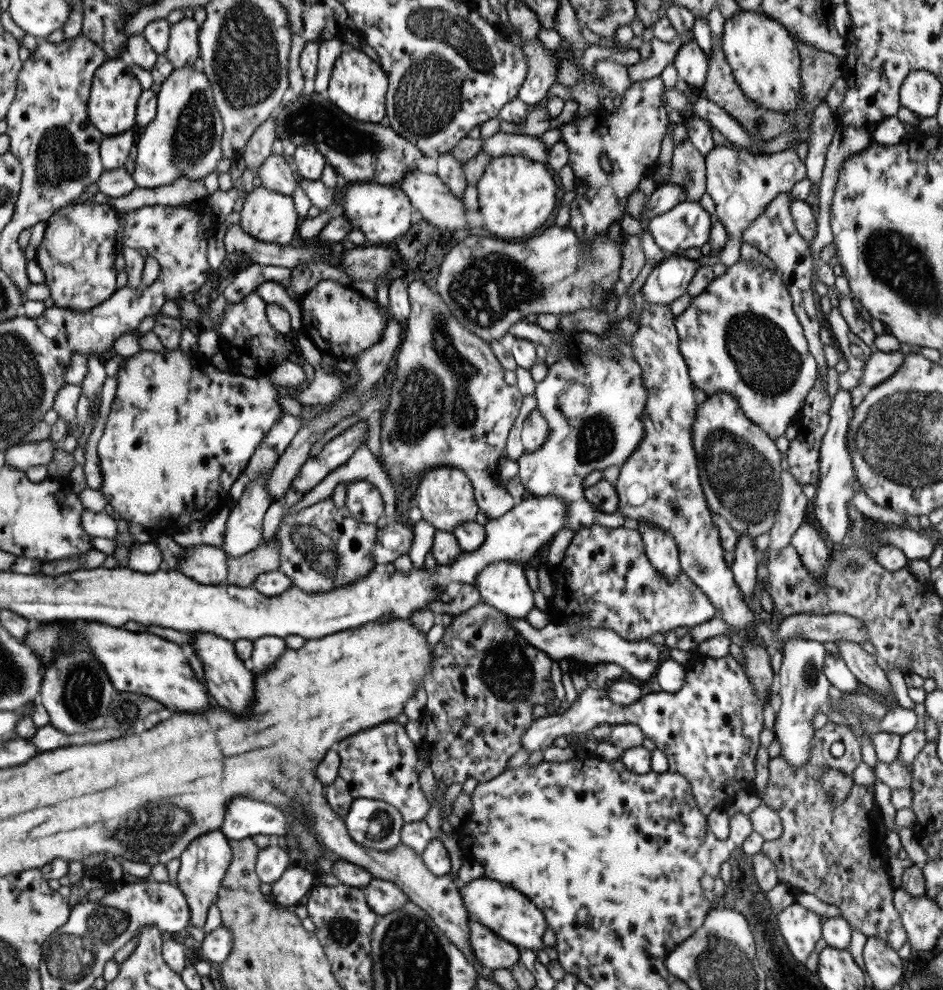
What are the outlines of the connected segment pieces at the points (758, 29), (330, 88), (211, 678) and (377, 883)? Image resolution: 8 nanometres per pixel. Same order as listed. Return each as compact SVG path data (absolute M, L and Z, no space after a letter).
M737 12L725 20L720 45L731 76L745 96L773 112L788 113L800 108L798 52L793 38L781 23L761 12Z
M346 48L333 63L325 97L347 116L361 122L378 123L384 116L387 76L376 63L359 49Z
M202 632L192 633L190 646L191 652L197 655L203 667L203 678L201 681L205 684L205 690L207 690L209 698L221 708L225 708L227 712L233 712L233 714L245 712L245 708L249 708L249 702L251 702L251 698L255 694L255 674L247 671L243 661L237 658L233 643L220 636L215 636L215 634Z
M371 879L364 887L361 887L361 892L367 907L376 916L399 910L403 904L409 902L409 898L388 880Z

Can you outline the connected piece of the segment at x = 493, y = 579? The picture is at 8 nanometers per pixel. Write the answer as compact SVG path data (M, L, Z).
M495 562L495 564L489 564L489 566L482 568L474 578L473 588L479 592L480 602L496 608L507 617L525 619L529 610L535 608L533 593L527 585L522 567L511 564L511 562Z

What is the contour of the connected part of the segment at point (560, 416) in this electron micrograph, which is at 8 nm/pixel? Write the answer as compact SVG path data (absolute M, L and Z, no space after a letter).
M629 343L620 344L618 359L605 355L589 355L588 348L579 350L576 359L560 357L550 367L543 380L536 382L534 388L535 406L549 427L549 434L541 448L535 452L525 452L517 458L517 477L527 495L553 496L561 499L566 506L564 527L577 532L580 528L599 525L605 528L617 528L628 525L621 511L606 513L600 511L584 498L581 487L585 476L595 470L602 471L607 466L621 466L643 439L643 410L646 403L646 390L642 383L639 363L633 358Z

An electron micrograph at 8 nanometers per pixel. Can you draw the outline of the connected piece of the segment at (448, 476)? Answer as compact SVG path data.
M438 466L424 473L415 487L413 499L425 522L435 530L451 533L458 524L474 520L478 506L473 497L471 484L461 469Z

